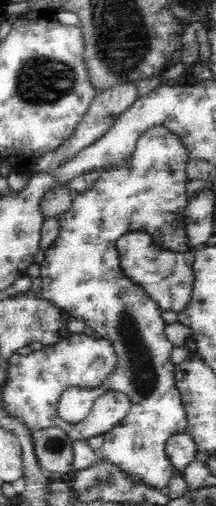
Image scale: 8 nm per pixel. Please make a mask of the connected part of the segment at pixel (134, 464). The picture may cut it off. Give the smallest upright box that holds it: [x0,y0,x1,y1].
[39,125,197,489]

